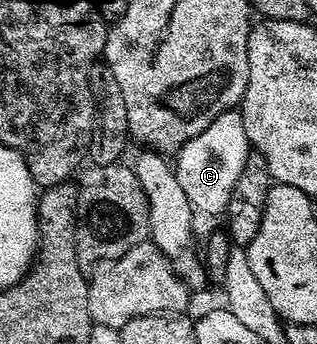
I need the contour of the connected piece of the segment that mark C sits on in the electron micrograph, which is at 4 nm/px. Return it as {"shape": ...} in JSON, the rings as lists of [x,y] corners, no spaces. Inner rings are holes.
{"shape":[[[238,109],[217,116],[217,120],[213,120],[205,132],[197,132],[193,140],[178,150],[173,158],[174,172],[192,211],[226,215],[229,196],[233,196],[233,184],[237,184],[237,179],[241,177],[241,168],[245,168],[245,160],[252,150],[245,136],[243,115]]]}

